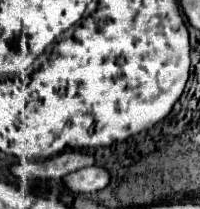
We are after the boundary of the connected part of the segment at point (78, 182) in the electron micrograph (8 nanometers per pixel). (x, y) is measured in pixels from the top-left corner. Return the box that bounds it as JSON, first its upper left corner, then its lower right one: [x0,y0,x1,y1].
[64,165,110,193]

